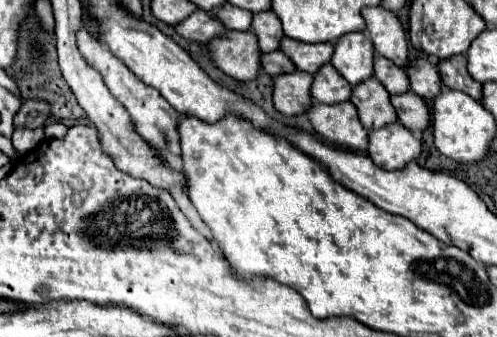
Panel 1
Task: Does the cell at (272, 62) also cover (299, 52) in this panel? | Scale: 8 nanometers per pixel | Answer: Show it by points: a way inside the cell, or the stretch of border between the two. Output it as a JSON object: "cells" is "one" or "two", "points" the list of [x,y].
{"cells":"two","points":[[279,50],[292,61],[296,66],[296,70]]}

